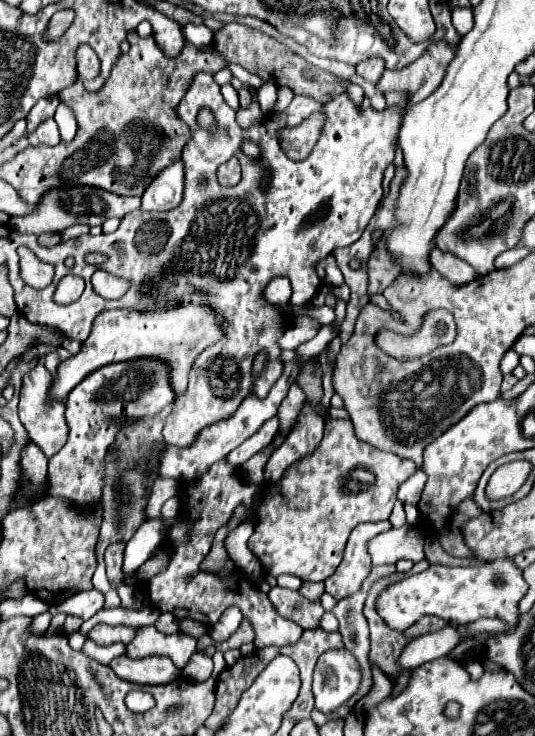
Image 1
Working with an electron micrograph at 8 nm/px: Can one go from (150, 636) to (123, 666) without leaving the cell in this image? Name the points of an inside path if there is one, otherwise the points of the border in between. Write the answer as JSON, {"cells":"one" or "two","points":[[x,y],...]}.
{"cells":"two","points":[[126,654],[131,658],[149,656],[169,657],[172,663],[181,670]]}

